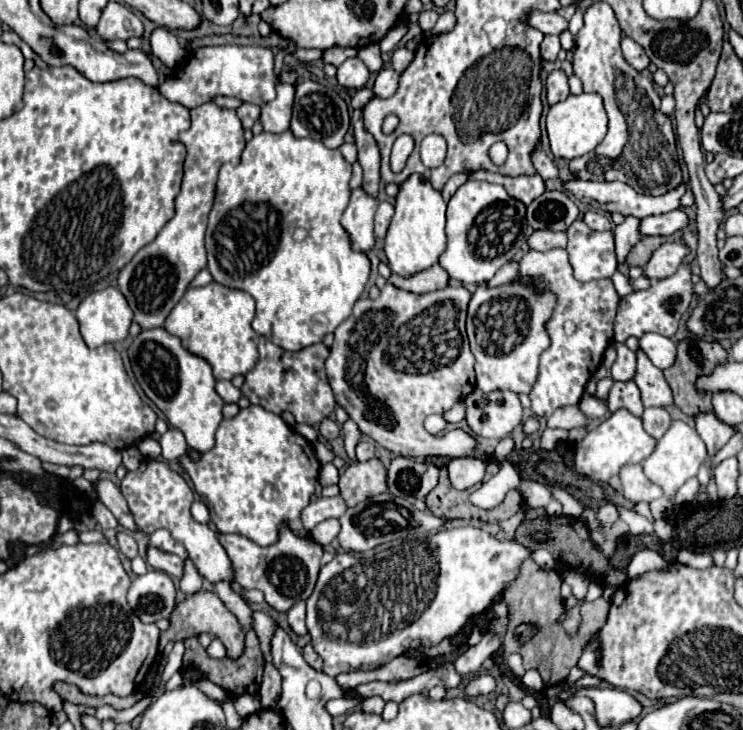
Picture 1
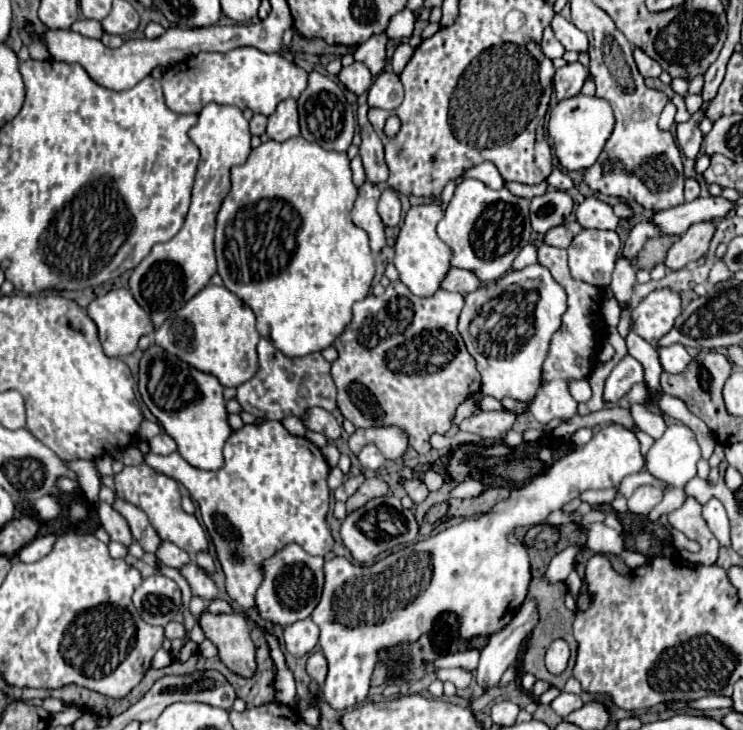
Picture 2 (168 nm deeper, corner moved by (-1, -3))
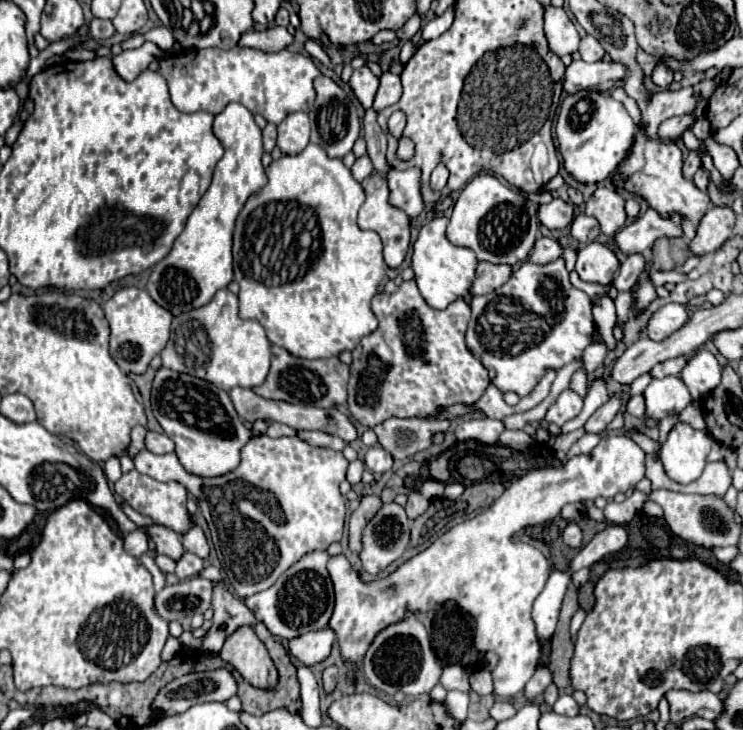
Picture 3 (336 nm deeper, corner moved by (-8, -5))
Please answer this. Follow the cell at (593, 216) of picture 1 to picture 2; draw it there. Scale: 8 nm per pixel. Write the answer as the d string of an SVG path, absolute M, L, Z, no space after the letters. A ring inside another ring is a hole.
M586 197L576 207L576 219L584 229L616 229L620 221L612 213L612 207L596 197Z

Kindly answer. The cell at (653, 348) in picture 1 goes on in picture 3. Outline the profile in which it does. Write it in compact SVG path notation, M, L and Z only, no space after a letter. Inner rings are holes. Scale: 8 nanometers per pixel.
M697 349L691 361L687 361L687 365L681 369L681 379L689 387L691 397L701 399L719 385L721 365L709 351Z

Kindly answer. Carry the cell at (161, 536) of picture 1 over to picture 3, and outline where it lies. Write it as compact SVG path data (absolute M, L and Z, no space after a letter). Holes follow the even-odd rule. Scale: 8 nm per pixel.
M183 553L183 557L177 561L177 571L175 575L179 579L187 579L187 577L193 577L197 575L199 571L203 569L203 559L201 557L195 557L195 553Z

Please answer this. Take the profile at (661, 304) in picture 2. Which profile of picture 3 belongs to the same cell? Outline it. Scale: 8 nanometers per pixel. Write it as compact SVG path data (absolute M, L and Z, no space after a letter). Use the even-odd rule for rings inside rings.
M667 303L651 315L651 319L645 327L647 337L653 339L653 341L663 341L665 337L669 337L677 329L681 329L687 319L689 317L687 317L687 311L685 311L683 305Z

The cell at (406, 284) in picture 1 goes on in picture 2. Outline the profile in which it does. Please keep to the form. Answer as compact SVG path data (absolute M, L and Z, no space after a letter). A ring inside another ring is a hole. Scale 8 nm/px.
M452 269L442 283L442 289L458 291L462 295L468 295L480 287L482 287L482 281L476 277L474 271L468 271L468 269Z

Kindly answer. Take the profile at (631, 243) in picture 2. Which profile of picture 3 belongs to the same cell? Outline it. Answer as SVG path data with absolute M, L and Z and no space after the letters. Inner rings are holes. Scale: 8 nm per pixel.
M633 253L621 263L619 275L613 281L617 291L627 291L639 279L639 273L643 271L643 257L647 257L647 253Z

